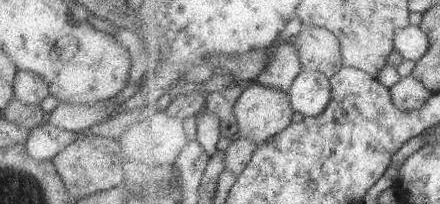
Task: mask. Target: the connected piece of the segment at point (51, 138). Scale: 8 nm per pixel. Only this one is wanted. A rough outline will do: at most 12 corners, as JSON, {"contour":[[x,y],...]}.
{"contour":[[45,124],[29,130],[24,143],[36,160],[49,159],[79,136]]}

